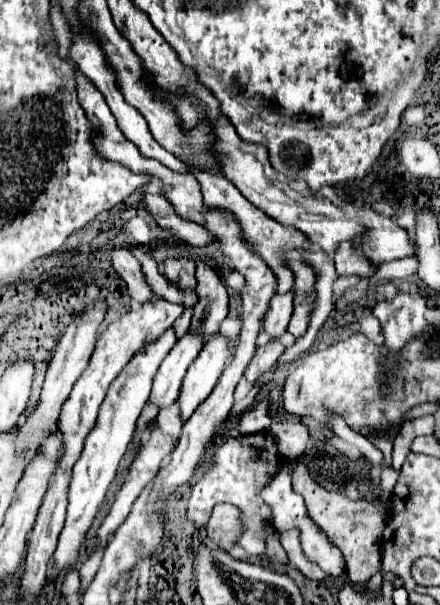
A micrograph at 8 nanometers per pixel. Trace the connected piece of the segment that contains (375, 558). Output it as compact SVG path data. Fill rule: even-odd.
M298 463L294 467L292 487L296 493L300 493L304 497L308 515L314 519L314 523L318 527L322 527L322 531L328 535L328 539L342 549L344 559L346 559L346 573L354 585L366 583L374 573L380 571L380 535L382 535L382 529L386 523L386 513L380 503L372 503L366 499L352 501L342 493L326 491L308 475L306 465L302 465L302 463Z

